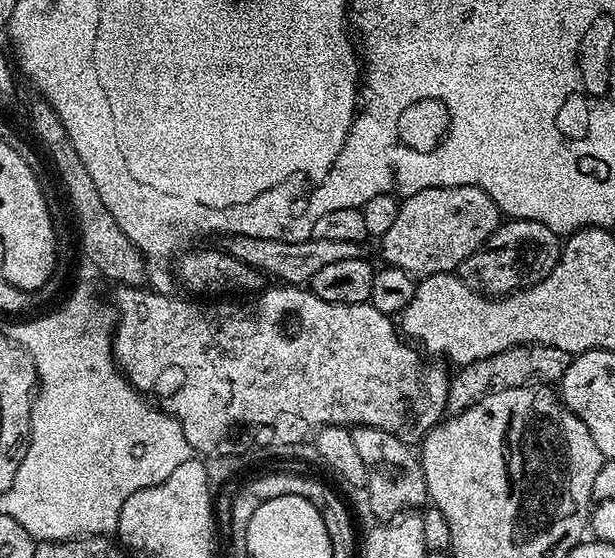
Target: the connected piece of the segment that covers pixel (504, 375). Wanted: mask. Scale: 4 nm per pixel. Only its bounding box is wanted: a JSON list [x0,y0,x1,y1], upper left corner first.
[447,344,572,412]

